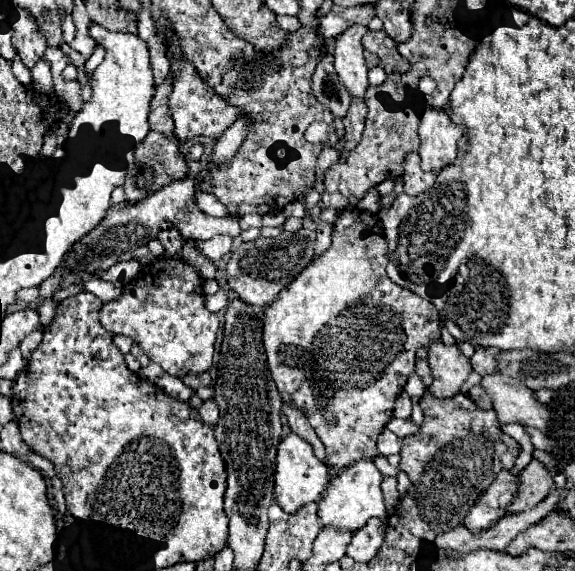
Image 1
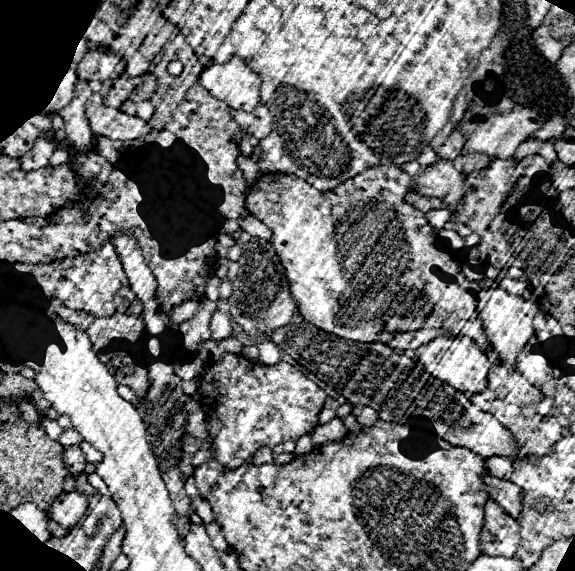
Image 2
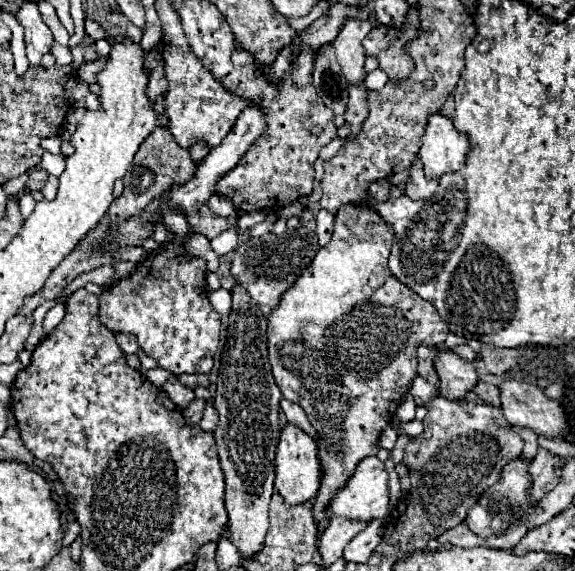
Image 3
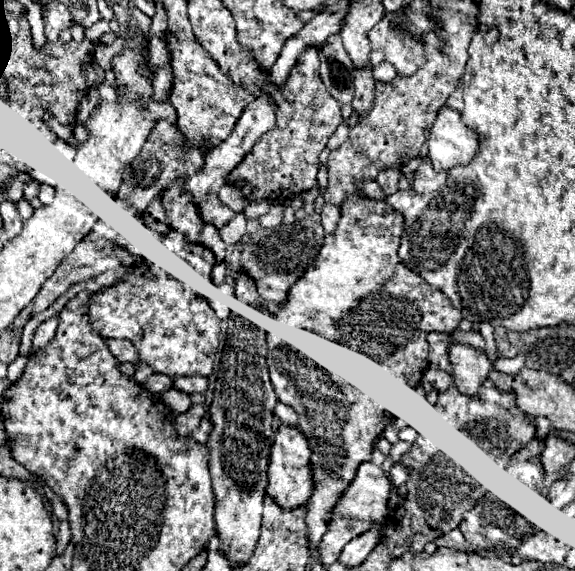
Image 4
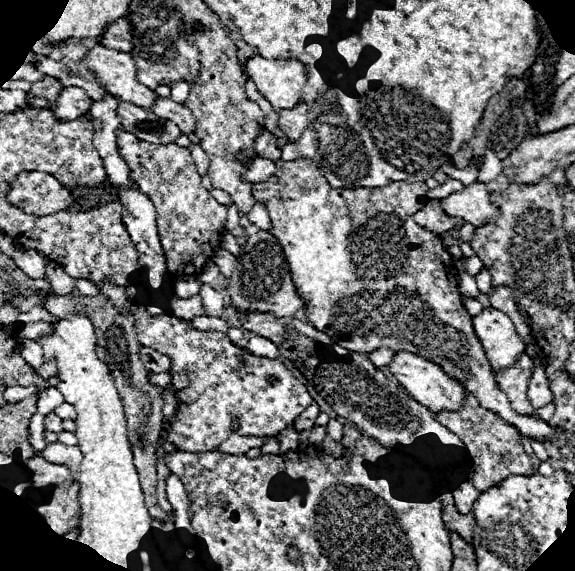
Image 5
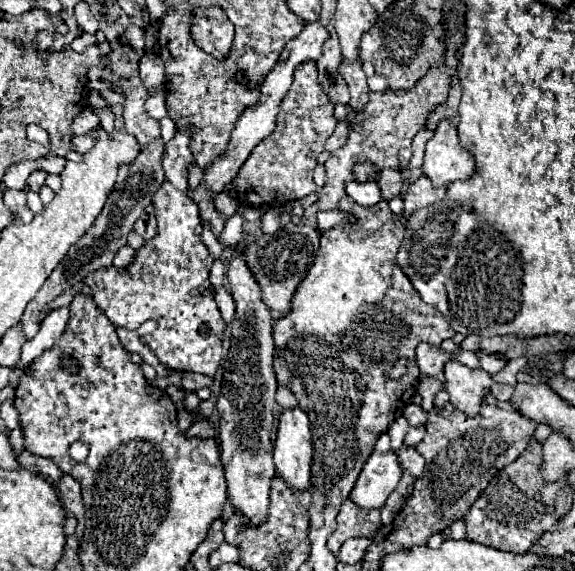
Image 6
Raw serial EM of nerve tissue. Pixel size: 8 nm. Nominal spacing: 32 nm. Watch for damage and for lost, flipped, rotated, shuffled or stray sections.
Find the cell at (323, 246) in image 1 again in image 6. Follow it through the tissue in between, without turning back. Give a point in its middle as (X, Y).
(327, 220)

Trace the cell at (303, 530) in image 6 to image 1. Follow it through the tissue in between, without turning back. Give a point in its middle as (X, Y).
(291, 537)

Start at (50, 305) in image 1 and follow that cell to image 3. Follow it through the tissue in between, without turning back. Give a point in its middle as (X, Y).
(52, 319)

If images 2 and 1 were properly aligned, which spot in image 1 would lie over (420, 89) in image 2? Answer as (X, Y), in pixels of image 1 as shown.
(523, 311)

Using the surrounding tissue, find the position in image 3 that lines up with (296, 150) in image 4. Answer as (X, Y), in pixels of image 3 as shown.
(291, 157)

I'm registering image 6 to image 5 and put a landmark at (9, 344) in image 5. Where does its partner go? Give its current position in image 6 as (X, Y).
(73, 99)

